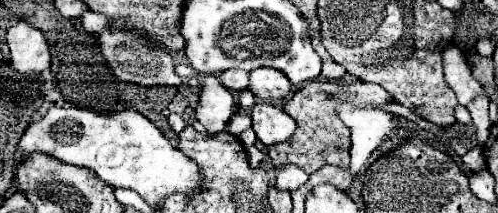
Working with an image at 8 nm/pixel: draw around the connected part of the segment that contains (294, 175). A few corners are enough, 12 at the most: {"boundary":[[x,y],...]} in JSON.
{"boundary":[[296,166],[276,168],[276,188],[292,194],[308,174]]}

